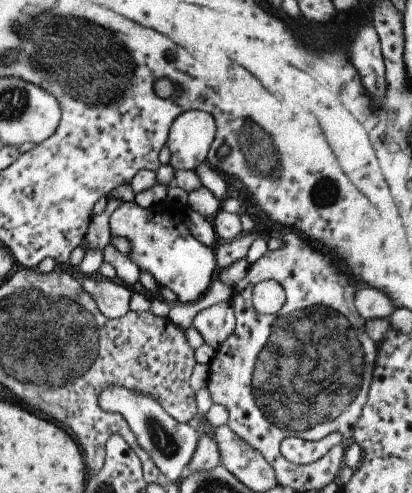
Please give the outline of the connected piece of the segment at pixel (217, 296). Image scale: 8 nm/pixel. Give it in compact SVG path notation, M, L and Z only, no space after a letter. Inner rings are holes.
M217 276L215 280L211 280L209 288L203 292L203 296L199 296L199 300L195 302L187 302L187 304L181 304L181 302L175 302L167 314L169 322L175 324L179 330L187 330L191 326L191 320L205 308L217 304L217 302L229 302L229 298L233 298L233 288L223 284Z

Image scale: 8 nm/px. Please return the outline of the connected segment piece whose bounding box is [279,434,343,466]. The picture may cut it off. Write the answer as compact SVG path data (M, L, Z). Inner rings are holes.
M327 434L325 438L321 438L319 442L305 442L299 438L285 438L281 442L281 456L291 462L291 464L309 464L319 460L321 456L325 456L333 446L337 446L339 442L343 442L341 436L337 434Z

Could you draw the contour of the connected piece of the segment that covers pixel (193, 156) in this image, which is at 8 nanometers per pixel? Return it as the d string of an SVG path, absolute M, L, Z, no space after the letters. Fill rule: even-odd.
M189 110L179 114L167 134L167 148L171 154L169 166L193 172L199 164L205 164L213 140L215 122L207 112Z

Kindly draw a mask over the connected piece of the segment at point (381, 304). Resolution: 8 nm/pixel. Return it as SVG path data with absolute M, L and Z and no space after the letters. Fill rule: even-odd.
M361 288L359 292L355 292L353 306L363 322L383 320L383 318L389 320L389 314L395 310L391 306L391 300L381 290L375 288Z

